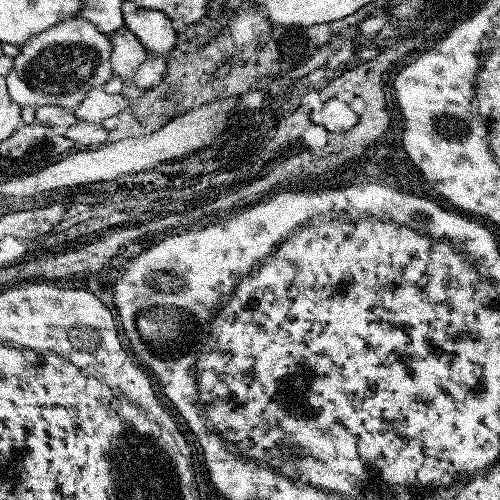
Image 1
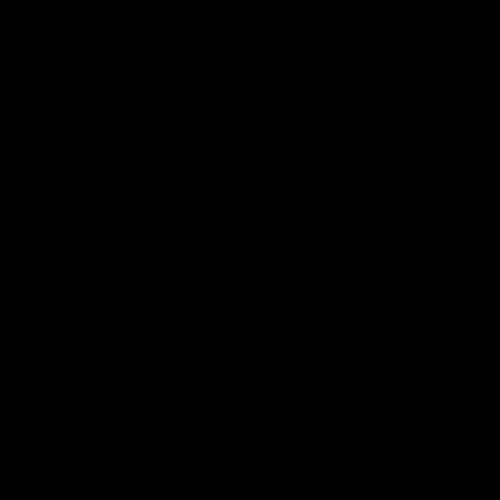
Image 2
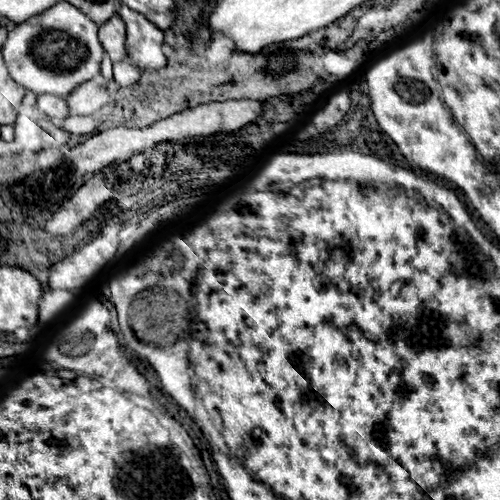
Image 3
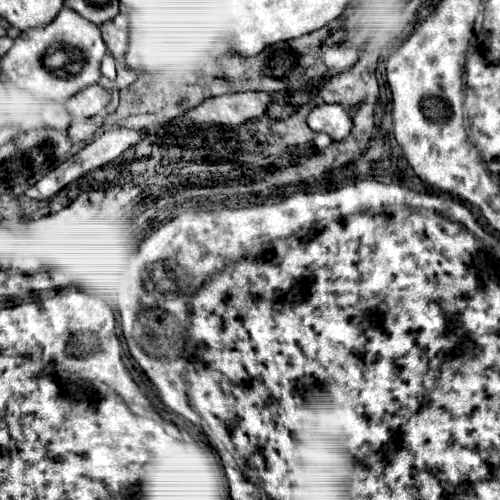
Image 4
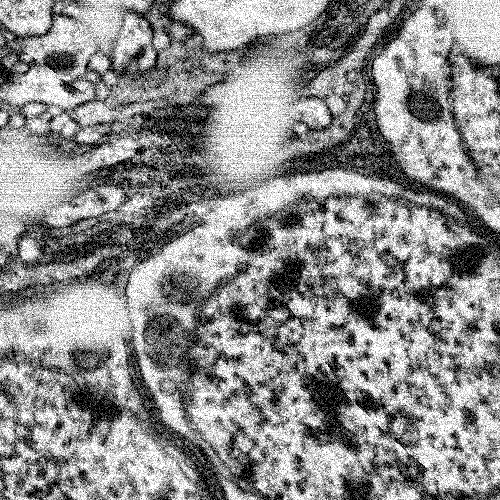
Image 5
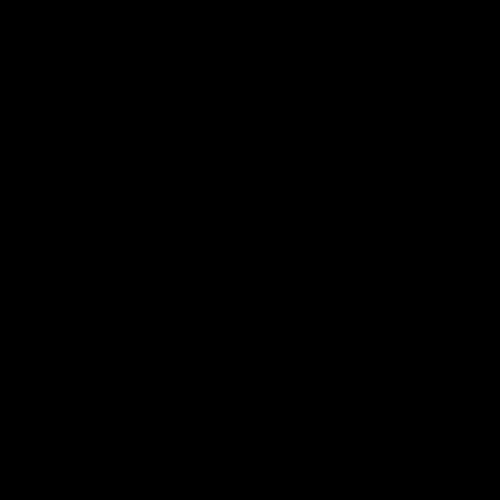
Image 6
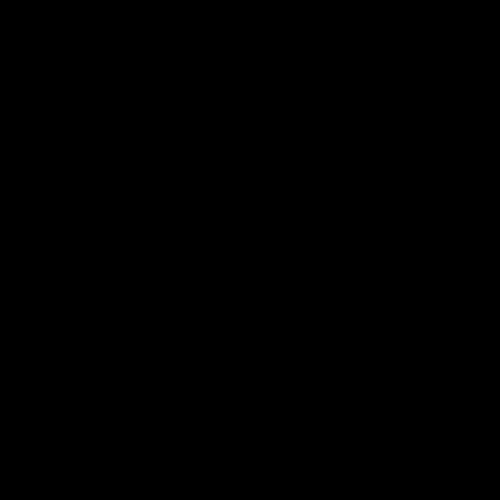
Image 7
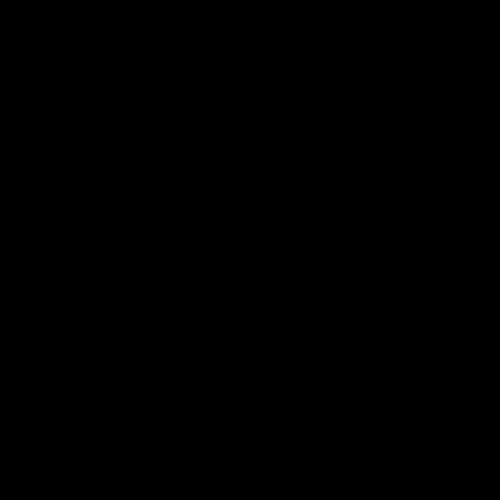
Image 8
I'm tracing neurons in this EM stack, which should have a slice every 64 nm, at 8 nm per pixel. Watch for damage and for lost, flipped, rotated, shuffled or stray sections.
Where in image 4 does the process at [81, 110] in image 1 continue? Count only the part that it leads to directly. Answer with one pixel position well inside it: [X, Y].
[91, 101]

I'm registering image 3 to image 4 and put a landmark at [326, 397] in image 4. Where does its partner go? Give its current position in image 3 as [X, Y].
[314, 368]

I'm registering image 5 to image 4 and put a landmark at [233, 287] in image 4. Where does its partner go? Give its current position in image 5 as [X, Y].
[248, 294]

